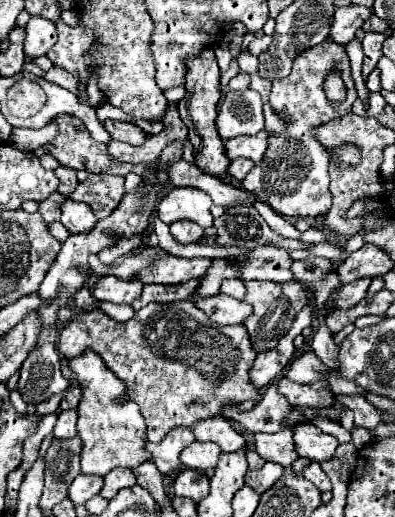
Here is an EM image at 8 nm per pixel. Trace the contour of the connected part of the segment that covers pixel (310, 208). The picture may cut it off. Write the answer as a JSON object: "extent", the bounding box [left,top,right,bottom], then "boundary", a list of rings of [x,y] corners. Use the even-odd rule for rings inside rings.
{"extent":[242,38,358,216],"boundary":[[[326,38],[322,44],[308,48],[306,52],[300,52],[300,56],[294,58],[290,76],[282,80],[274,80],[272,92],[270,92],[270,106],[282,118],[286,116],[288,130],[282,134],[276,134],[276,132],[270,134],[270,144],[268,144],[262,164],[250,170],[242,186],[248,192],[256,194],[258,200],[270,204],[282,216],[326,216],[332,204],[332,196],[328,188],[330,186],[330,176],[328,176],[330,156],[318,144],[312,130],[328,120],[348,114],[356,98],[358,94],[354,88],[354,80],[350,76],[350,60],[346,54],[346,46],[334,44],[330,38]],[[332,66],[336,66],[344,74],[344,82],[348,88],[346,100],[338,104],[332,104],[326,100],[324,90],[322,90],[322,80],[318,80],[318,78],[324,78]]]}

